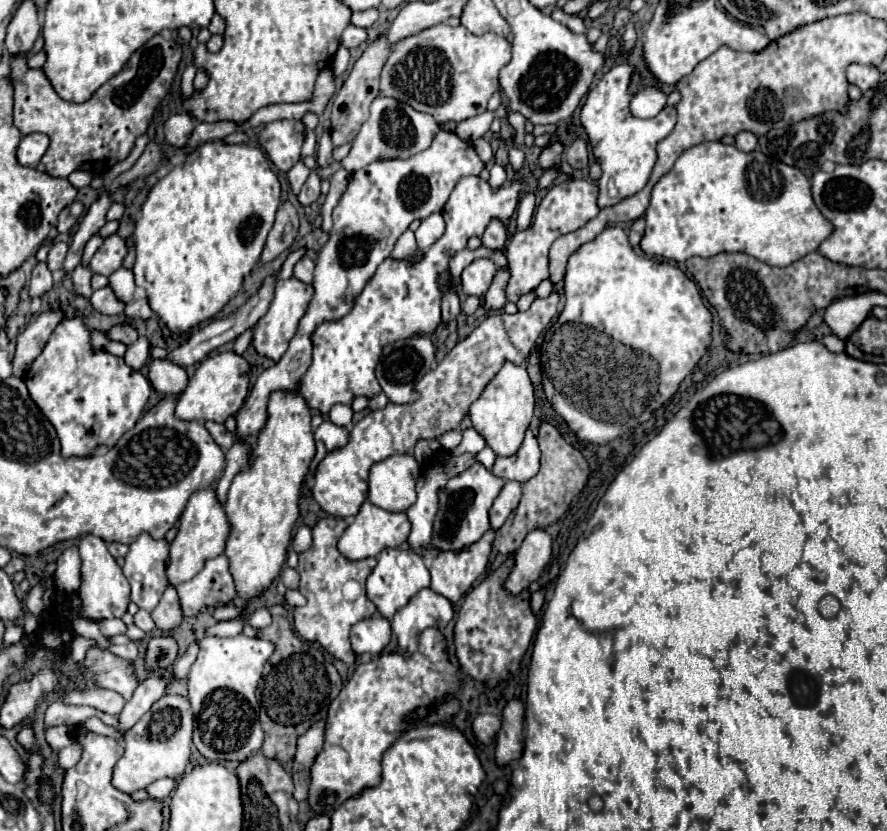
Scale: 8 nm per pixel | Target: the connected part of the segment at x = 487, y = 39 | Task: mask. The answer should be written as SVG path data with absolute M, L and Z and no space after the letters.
M438 24L438 26L426 28L424 32L418 32L414 36L400 40L392 48L392 56L386 60L382 74L380 74L380 94L394 98L402 104L408 104L418 112L426 112L434 116L438 124L444 124L448 120L462 122L486 110L490 96L500 88L498 72L504 64L508 64L510 56L512 56L512 46L504 36L498 36L492 32L474 36L464 26L452 28L448 24Z

